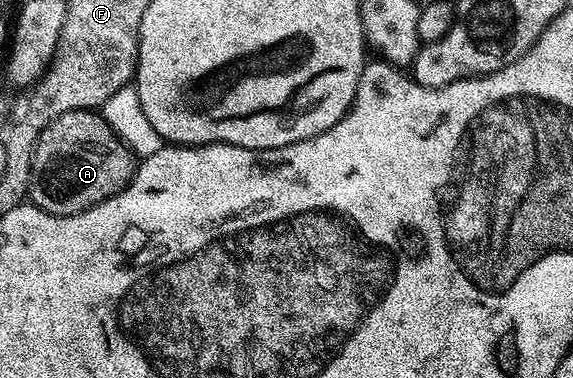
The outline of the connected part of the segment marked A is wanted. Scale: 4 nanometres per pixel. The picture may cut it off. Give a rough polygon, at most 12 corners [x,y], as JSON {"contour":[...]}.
{"contour":[[96,109],[63,112],[33,150],[28,201],[81,214],[133,179]]}

